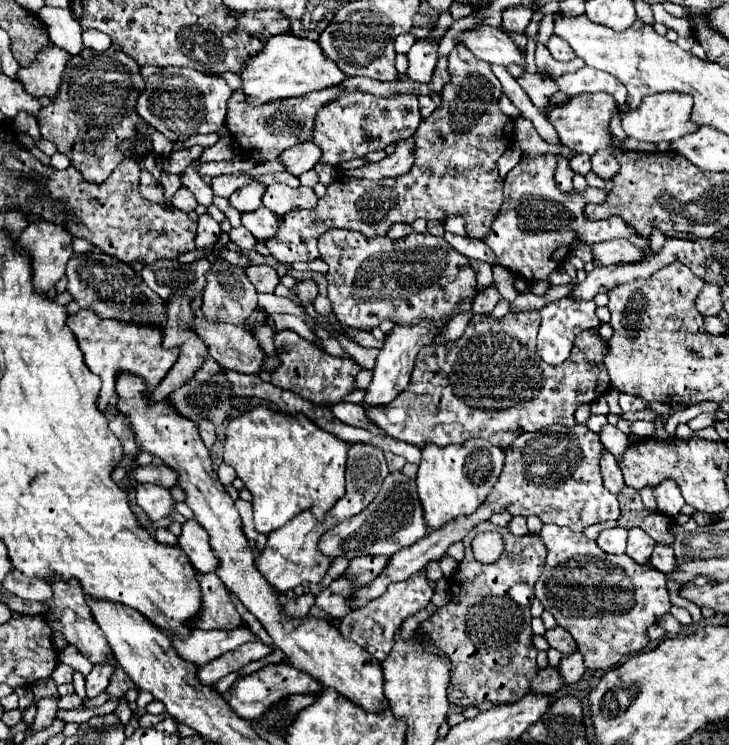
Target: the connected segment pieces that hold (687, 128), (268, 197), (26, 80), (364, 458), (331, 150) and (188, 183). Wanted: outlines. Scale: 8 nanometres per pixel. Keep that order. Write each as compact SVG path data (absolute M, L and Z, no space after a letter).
M657 93L651 97L645 97L635 111L627 111L623 115L623 129L627 137L633 137L637 141L651 141L651 143L661 143L661 141L675 141L691 131L697 129L695 123L689 121L693 101L689 95L681 93Z
M273 183L267 187L263 195L263 205L277 215L285 215L291 209L315 209L317 195L311 187L287 187L281 183Z
M51 45L39 53L39 57L17 73L25 91L33 97L55 97L61 85L63 69L67 65L67 51Z
M363 443L351 445L345 473L347 493L333 505L329 515L337 519L337 523L359 515L373 501L373 497L377 497L387 475L389 469L381 449Z
M341 89L335 101L319 109L311 129L311 141L321 149L321 165L337 167L343 161L365 157L371 151L385 149L393 141L407 139L421 121L419 103L413 93L395 93L391 97L375 97L359 89Z
M191 163L191 165L183 171L181 181L183 181L183 185L195 195L195 199L197 199L199 205L209 207L209 205L211 205L211 199L213 199L213 191L211 191L211 187L197 175L197 167L199 167L199 163Z

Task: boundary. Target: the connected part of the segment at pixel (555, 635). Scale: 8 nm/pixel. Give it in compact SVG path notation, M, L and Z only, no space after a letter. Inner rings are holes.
M555 627L545 631L545 639L549 641L549 645L557 651L561 651L563 655L571 655L577 651L577 645L573 641L573 637L563 629L563 627Z

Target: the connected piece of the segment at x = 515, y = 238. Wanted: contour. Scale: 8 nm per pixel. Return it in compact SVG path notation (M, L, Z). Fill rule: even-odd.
M547 153L535 159L523 159L515 169L507 173L503 207L497 213L491 231L483 239L495 253L499 265L503 265L505 269L511 267L513 273L519 273L527 281L533 281L547 279L551 271L563 263L573 243L579 239L587 245L607 239L629 239L645 253L649 251L649 241L645 237L639 237L639 233L635 233L635 227L627 225L627 221L623 221L621 217L612 216L605 220L587 221L583 217L585 205L603 203L609 197L609 191L599 187L587 187L587 197L577 197L575 189L563 193L553 179L555 167L555 157Z

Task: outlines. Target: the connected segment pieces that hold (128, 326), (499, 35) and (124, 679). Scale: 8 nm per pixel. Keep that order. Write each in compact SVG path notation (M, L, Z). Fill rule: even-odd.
M81 309L79 313L71 315L67 319L67 325L69 329L73 329L79 349L85 355L85 365L93 373L97 373L103 381L103 387L97 397L97 409L107 419L113 419L119 413L117 409L119 397L115 391L119 373L131 373L131 375L141 377L145 383L145 393L151 393L157 387L157 383L167 375L167 371L173 367L173 363L177 361L177 349L167 351L161 347L163 331L153 329L153 327L147 329L147 325L135 325L135 323L115 321L115 319L99 319L89 309Z
M477 25L471 31L463 31L457 37L457 43L463 43L473 51L477 59L483 59L491 65L521 65L525 69L525 51L511 41L511 37L495 27Z
M117 667L115 673L111 675L111 681L109 681L109 687L107 687L107 695L109 695L109 699L119 699L131 687L135 687L133 681L127 677L127 673L123 673L123 669Z

